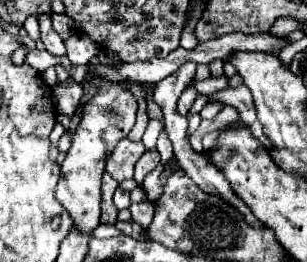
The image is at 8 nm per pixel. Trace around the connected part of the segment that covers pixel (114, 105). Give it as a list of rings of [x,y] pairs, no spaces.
[[[87,74],[81,82],[83,86],[93,86],[97,92],[83,104],[81,120],[73,130],[71,148],[61,164],[61,182],[57,184],[57,200],[71,214],[75,228],[81,234],[91,236],[93,228],[99,226],[101,218],[101,176],[105,172],[105,162],[121,138],[125,138],[135,126],[137,100],[119,82],[103,80],[95,74]]]

